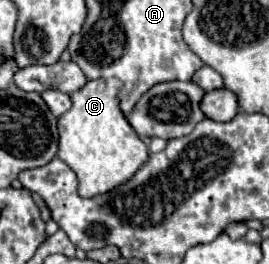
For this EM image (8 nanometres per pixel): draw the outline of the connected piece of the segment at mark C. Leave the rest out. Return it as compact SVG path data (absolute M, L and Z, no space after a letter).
M94 79L88 81L80 91L72 93L72 109L58 119L60 149L58 157L68 163L80 181L80 197L96 197L108 193L128 179L148 161L148 145L126 121L118 93L122 89L120 79Z

